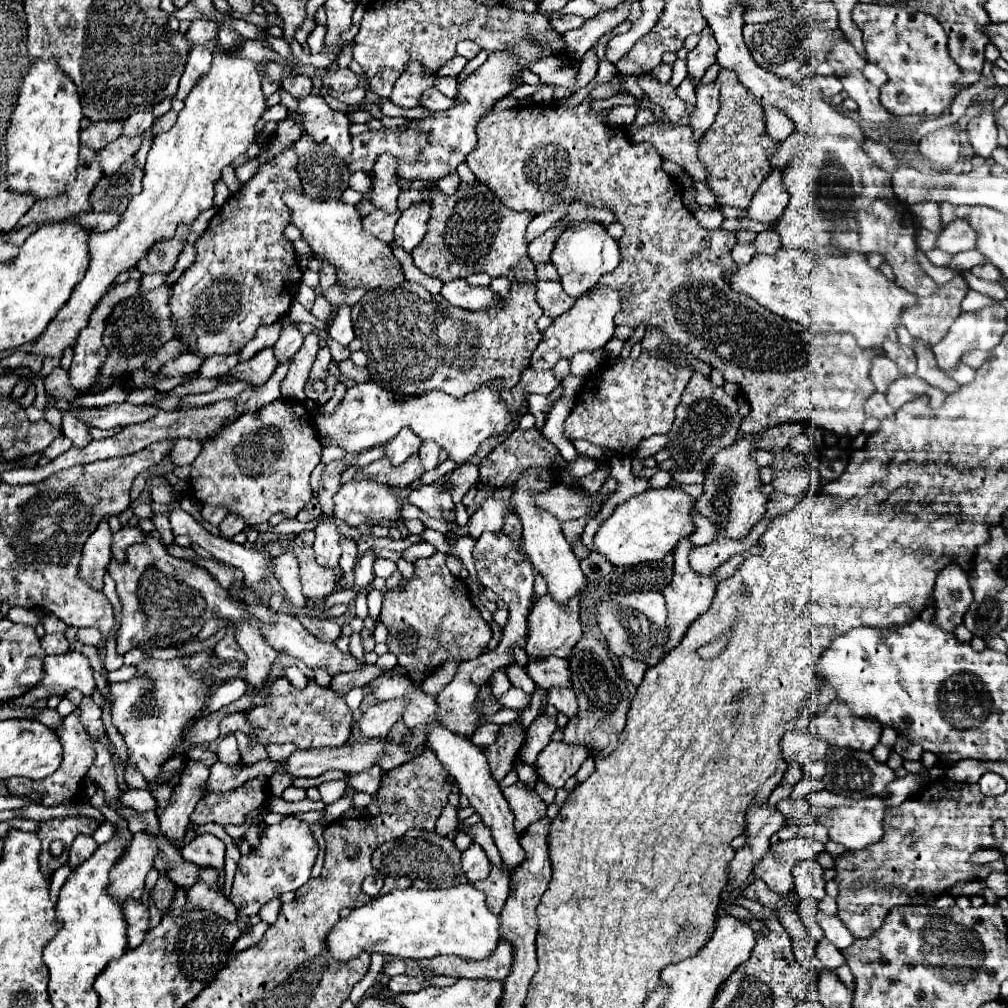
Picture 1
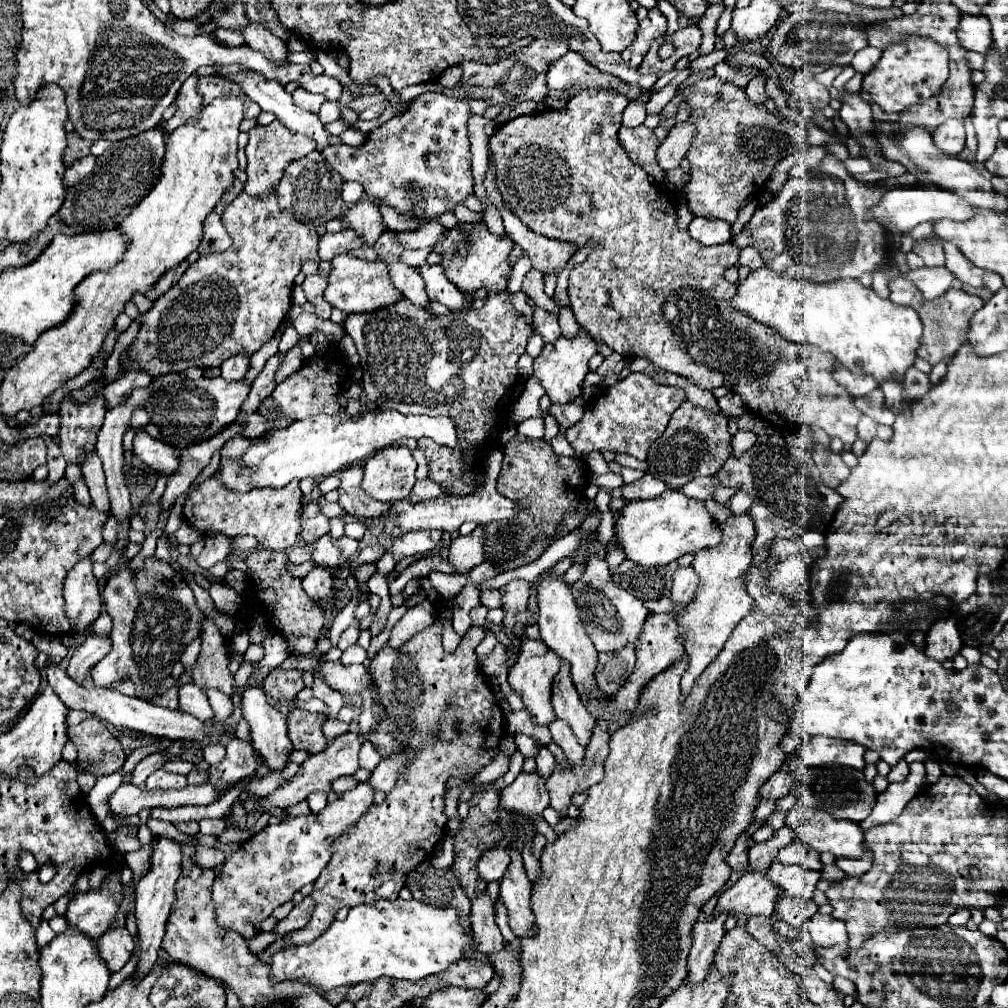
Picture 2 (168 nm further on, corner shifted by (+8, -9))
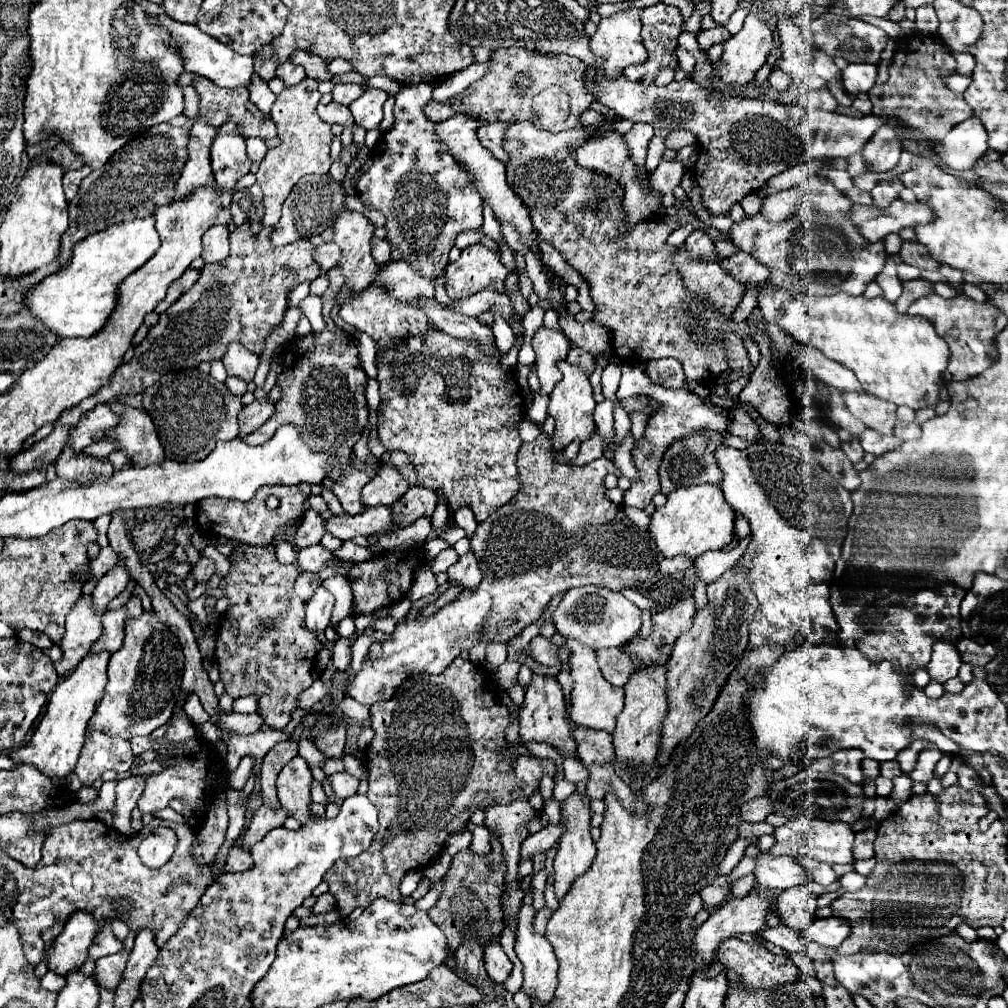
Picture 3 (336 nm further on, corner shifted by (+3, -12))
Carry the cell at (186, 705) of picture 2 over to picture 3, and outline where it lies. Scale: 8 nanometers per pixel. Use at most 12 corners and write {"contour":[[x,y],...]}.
{"contour":[[223,714],[221,726],[253,734],[263,724],[259,714]]}

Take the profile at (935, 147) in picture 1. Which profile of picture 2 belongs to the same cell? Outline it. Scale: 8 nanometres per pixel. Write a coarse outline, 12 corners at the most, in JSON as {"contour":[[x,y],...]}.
{"contour":[[946,121],[932,133],[934,143],[958,157],[966,143],[964,121]]}

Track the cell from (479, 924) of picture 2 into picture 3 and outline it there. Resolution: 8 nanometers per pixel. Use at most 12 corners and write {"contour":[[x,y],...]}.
{"contour":[[497,938],[485,946],[485,970],[505,982],[513,964]]}

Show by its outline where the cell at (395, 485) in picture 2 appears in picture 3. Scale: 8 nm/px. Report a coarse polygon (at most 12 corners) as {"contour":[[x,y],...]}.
{"contour":[[383,462],[365,484],[365,506],[391,506],[405,494],[407,478]]}

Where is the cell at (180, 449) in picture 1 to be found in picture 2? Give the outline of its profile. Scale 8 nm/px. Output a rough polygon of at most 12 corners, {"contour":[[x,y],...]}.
{"contour":[[134,435],[134,457],[144,465],[172,475],[178,469],[174,447]]}

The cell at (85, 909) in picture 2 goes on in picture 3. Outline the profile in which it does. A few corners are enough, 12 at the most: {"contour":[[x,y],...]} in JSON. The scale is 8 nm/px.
{"contour":[[77,910],[55,938],[49,968],[81,966],[99,934],[93,914]]}

